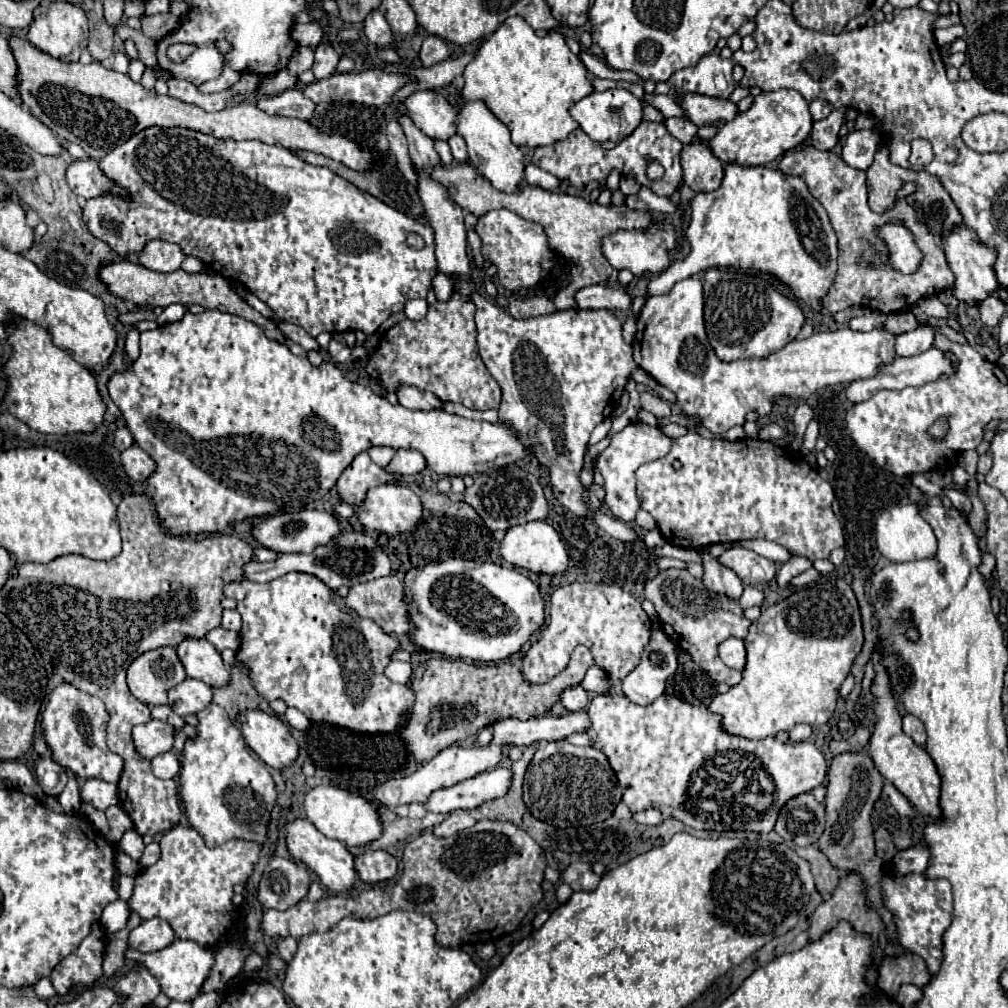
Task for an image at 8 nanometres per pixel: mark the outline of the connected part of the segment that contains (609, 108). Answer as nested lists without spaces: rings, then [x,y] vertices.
[[[611,88],[605,92],[593,92],[589,96],[585,96],[583,100],[575,102],[569,110],[569,114],[579,122],[581,130],[595,142],[619,142],[621,138],[629,136],[639,122],[643,122],[643,104],[637,96],[633,96],[629,90],[625,88]]]

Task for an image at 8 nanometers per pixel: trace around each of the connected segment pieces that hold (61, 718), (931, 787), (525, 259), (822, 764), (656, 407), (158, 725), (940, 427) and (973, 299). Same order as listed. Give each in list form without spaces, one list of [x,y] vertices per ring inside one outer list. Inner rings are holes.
[[[69,682],[59,684],[43,710],[41,734],[59,766],[71,770],[75,776],[89,780],[99,778],[105,782],[117,782],[123,770],[123,760],[107,746],[107,722],[109,714],[103,700],[71,686]]]
[[[879,652],[873,654],[873,664],[877,670],[877,678],[875,678],[871,690],[875,694],[875,706],[873,708],[877,714],[877,726],[875,726],[875,732],[871,736],[869,754],[871,754],[877,770],[881,772],[881,776],[887,782],[891,782],[921,812],[921,816],[937,822],[943,818],[943,810],[939,806],[941,776],[939,776],[931,756],[921,746],[917,746],[909,736],[903,734],[901,716],[897,712],[897,702],[889,694],[889,676],[887,676],[885,668],[879,664]]]
[[[503,208],[481,216],[475,224],[475,232],[481,236],[483,256],[497,266],[497,276],[505,290],[515,292],[523,286],[537,286],[539,280],[549,278],[557,256],[547,248],[547,236],[539,224],[523,220],[515,212]]]
[[[623,694],[595,696],[587,712],[591,718],[587,734],[591,736],[593,746],[609,758],[619,788],[623,790],[623,802],[633,814],[657,808],[665,816],[673,816],[695,830],[719,834],[729,830],[769,834],[777,822],[779,810],[783,810],[791,798],[813,792],[827,776],[825,756],[813,742],[779,742],[775,736],[747,740],[743,736],[727,734],[719,722],[719,714],[711,714],[707,706],[691,706],[669,694],[663,694],[649,706],[637,706]],[[745,770],[753,770],[753,782],[743,790],[735,780],[739,774],[745,774]]]
[[[643,392],[641,394],[641,408],[647,410],[647,412],[651,412],[651,414],[655,414],[657,418],[671,416],[671,404],[665,402],[665,400],[661,400],[659,396],[655,396],[651,392]]]
[[[151,720],[147,724],[139,724],[133,728],[135,748],[147,760],[155,758],[157,754],[165,754],[167,750],[171,750],[173,738],[175,738],[173,726],[159,722],[159,720]]]
[[[937,418],[931,426],[929,426],[929,430],[927,430],[927,434],[931,436],[931,438],[935,438],[935,440],[939,440],[939,438],[943,438],[945,434],[947,434],[947,426],[949,426],[949,422],[947,422],[947,418]]]
[[[965,224],[953,226],[953,230],[941,238],[941,248],[943,248],[947,264],[955,276],[951,290],[959,302],[963,302],[967,306],[979,306],[979,302],[983,302],[985,298],[995,294],[995,290],[999,288],[997,274],[995,274],[997,250],[993,246],[985,246],[979,240],[979,236],[975,234],[975,230],[971,230]]]

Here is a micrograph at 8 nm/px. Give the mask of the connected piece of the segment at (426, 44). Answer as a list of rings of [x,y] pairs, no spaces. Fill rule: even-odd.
[[[427,36],[423,40],[423,46],[421,46],[421,52],[419,54],[421,54],[421,64],[425,68],[435,66],[435,64],[451,58],[451,52],[449,52],[445,40],[441,40],[439,36]]]

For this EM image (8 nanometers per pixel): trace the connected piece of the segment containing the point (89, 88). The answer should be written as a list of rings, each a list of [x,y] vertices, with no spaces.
[[[15,36],[9,38],[9,44],[19,66],[19,94],[23,104],[33,112],[35,118],[51,128],[57,138],[79,144],[93,158],[103,158],[115,146],[127,142],[127,138],[151,126],[189,128],[219,140],[259,140],[263,144],[283,146],[289,150],[309,150],[341,162],[355,172],[371,170],[371,166],[381,158],[381,154],[361,148],[357,142],[341,134],[321,132],[317,126],[299,118],[271,116],[247,102],[233,102],[225,110],[209,114],[193,104],[179,102],[171,96],[159,96],[155,90],[145,90],[127,74],[107,70],[99,62],[67,64]]]

